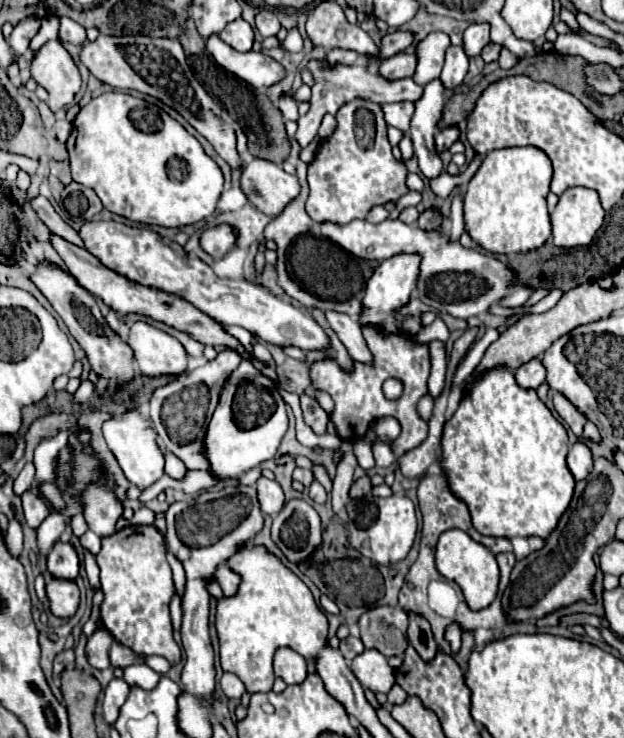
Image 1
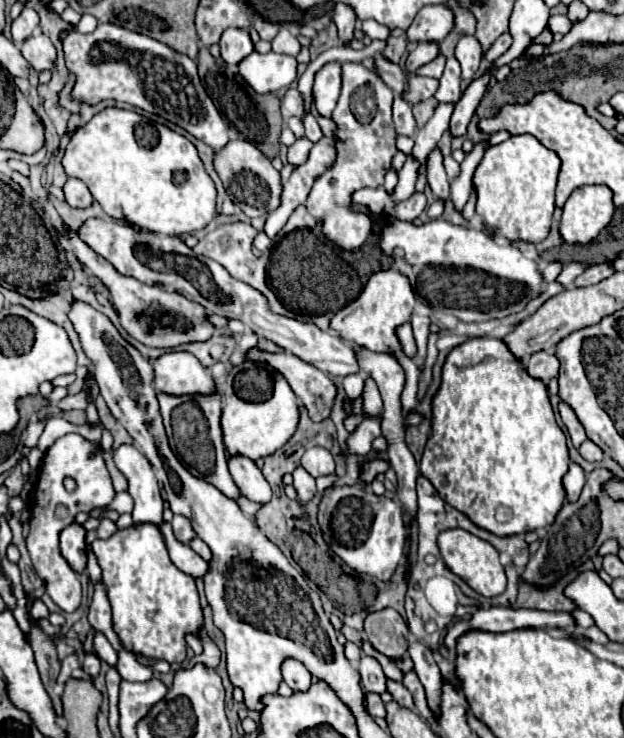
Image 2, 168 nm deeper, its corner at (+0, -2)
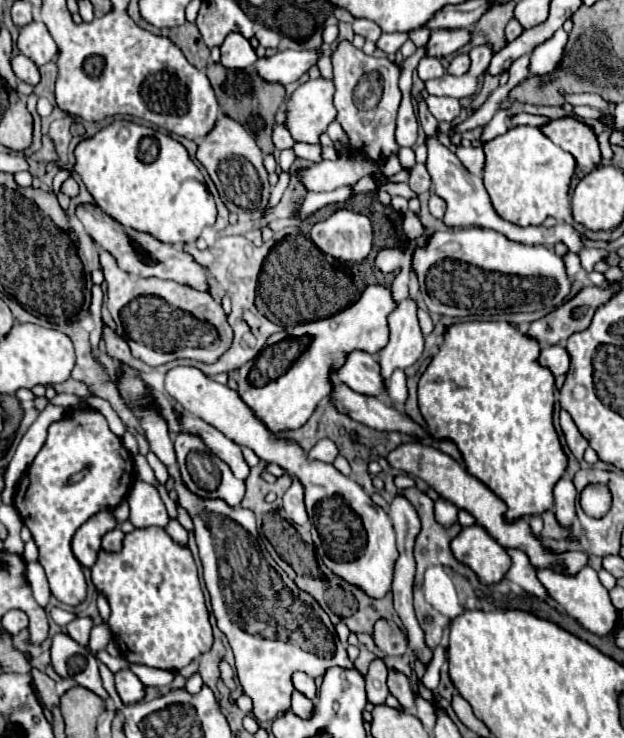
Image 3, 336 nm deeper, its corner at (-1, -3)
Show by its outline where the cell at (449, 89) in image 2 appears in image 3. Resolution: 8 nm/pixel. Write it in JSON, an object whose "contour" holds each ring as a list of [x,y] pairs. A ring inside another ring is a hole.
{"contour":[[[428,96],[426,98],[426,106],[430,110],[430,114],[438,120],[438,122],[452,122],[462,106],[456,98],[438,98],[438,96]]]}

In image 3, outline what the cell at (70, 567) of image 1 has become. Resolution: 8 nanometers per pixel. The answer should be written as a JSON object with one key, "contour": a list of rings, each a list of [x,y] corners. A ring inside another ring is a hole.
{"contour":[[[104,510],[104,512],[94,514],[88,522],[84,522],[76,530],[76,534],[72,538],[72,550],[82,566],[86,566],[86,568],[94,566],[98,552],[100,552],[102,536],[106,532],[114,530],[116,526],[118,526],[118,522],[116,522],[112,510]]]}

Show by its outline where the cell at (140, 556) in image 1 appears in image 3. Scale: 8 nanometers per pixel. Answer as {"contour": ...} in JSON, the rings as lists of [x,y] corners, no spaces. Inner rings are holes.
{"contour":[[[164,528],[134,530],[124,536],[124,546],[118,554],[100,552],[92,568],[92,580],[96,588],[104,592],[104,596],[108,598],[112,610],[108,626],[112,630],[120,654],[128,662],[160,670],[182,670],[194,658],[210,650],[212,628],[208,622],[208,610],[204,604],[204,594],[200,588],[194,556],[188,546],[176,544]]]}

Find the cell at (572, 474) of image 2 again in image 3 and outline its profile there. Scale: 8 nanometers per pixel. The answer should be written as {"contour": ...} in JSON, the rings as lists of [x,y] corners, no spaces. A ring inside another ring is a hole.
{"contour":[[[562,478],[554,488],[554,514],[562,528],[572,528],[576,518],[576,490],[570,478]]]}

